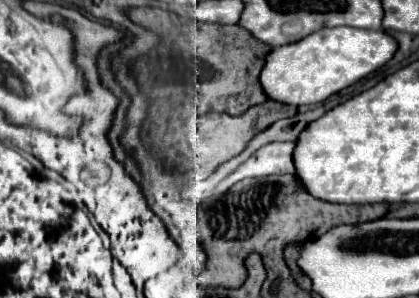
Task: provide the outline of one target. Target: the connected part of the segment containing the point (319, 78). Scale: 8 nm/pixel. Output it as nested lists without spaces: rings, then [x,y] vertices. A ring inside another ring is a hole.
[[[334,27],[316,31],[302,41],[274,49],[266,57],[260,81],[270,99],[290,105],[312,105],[354,85],[368,73],[386,65],[398,49],[396,39],[384,31]]]

